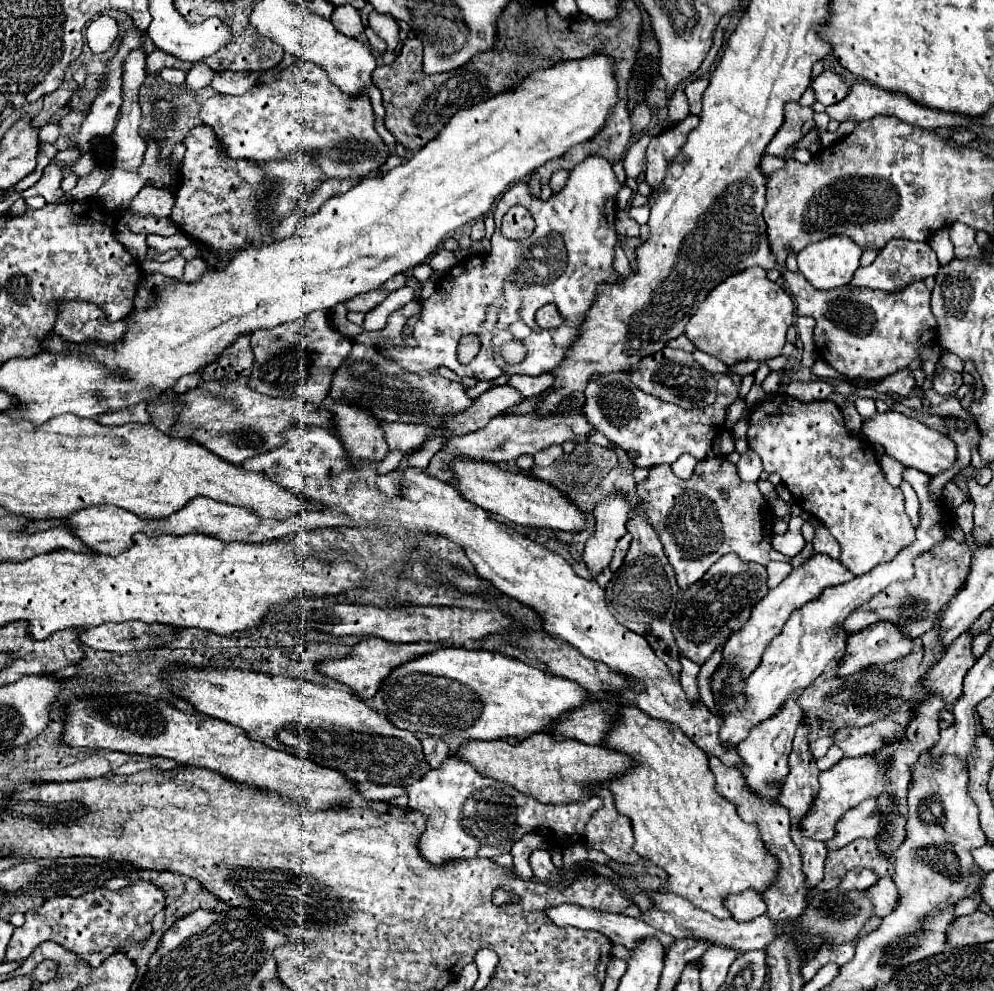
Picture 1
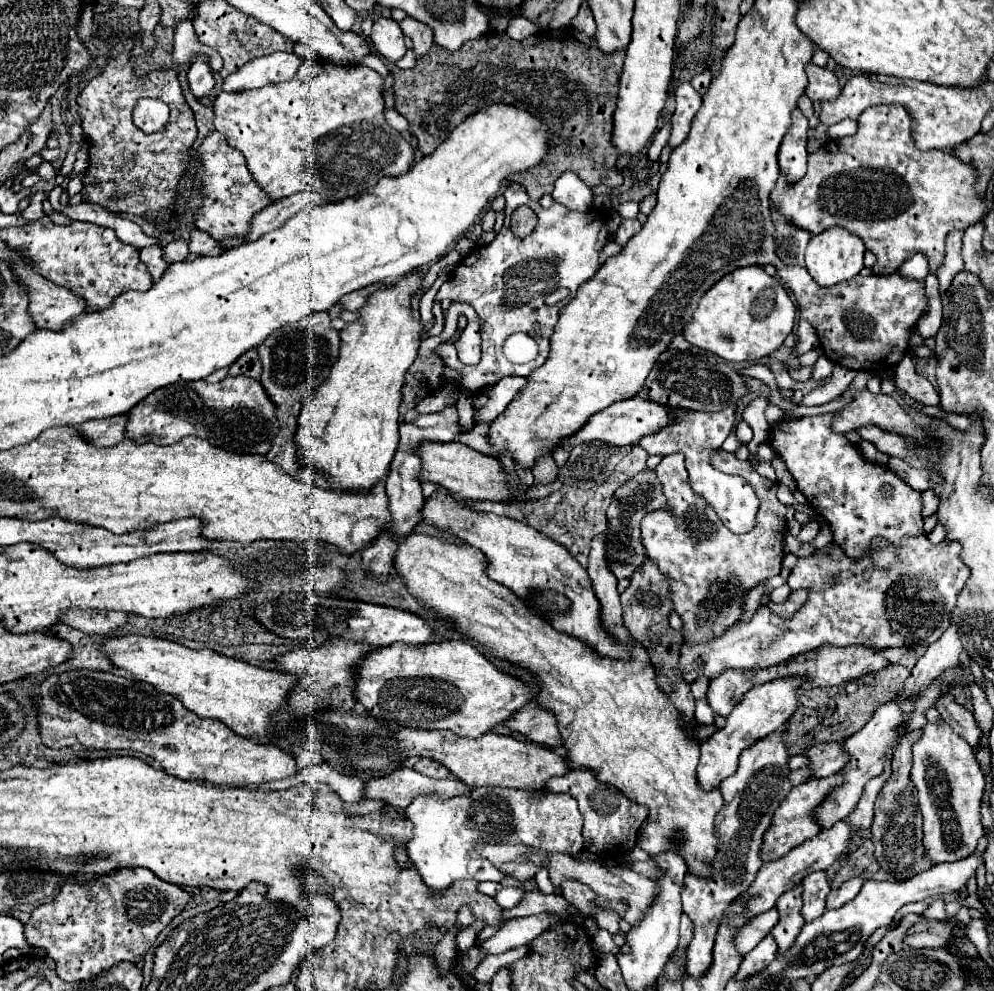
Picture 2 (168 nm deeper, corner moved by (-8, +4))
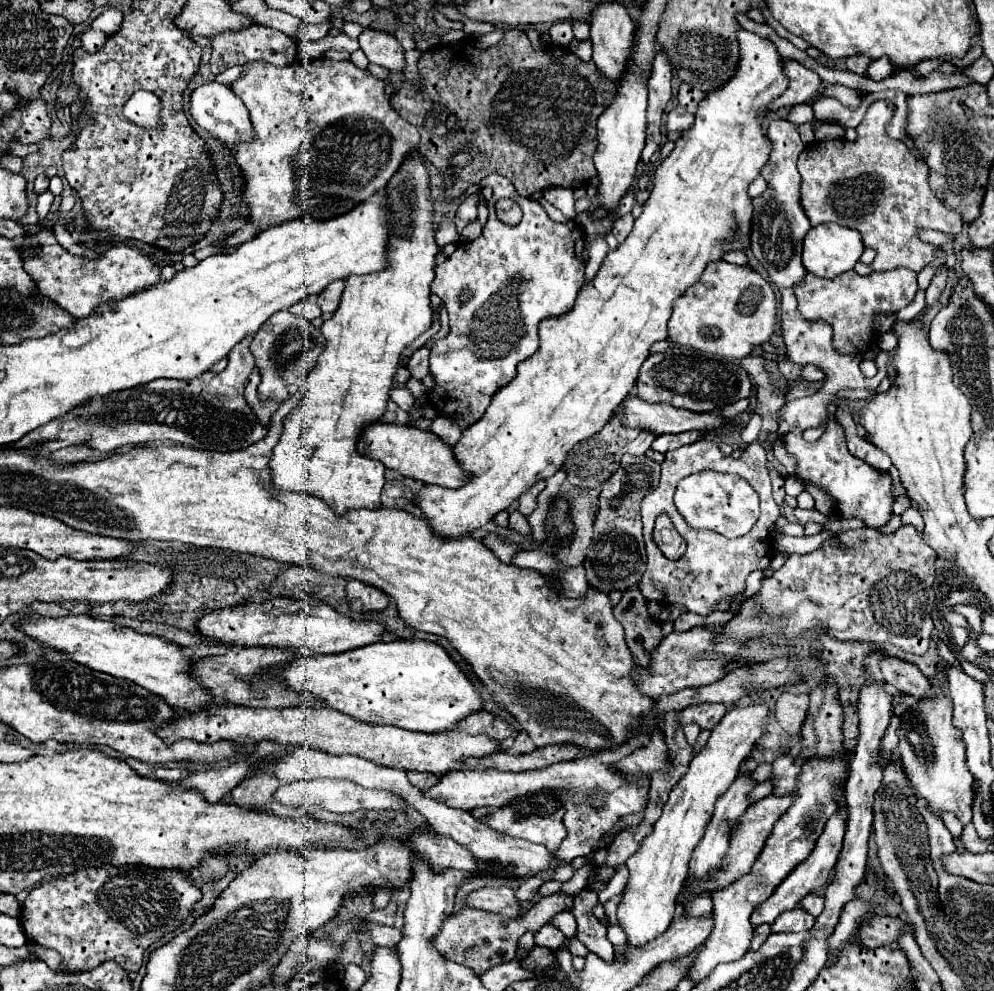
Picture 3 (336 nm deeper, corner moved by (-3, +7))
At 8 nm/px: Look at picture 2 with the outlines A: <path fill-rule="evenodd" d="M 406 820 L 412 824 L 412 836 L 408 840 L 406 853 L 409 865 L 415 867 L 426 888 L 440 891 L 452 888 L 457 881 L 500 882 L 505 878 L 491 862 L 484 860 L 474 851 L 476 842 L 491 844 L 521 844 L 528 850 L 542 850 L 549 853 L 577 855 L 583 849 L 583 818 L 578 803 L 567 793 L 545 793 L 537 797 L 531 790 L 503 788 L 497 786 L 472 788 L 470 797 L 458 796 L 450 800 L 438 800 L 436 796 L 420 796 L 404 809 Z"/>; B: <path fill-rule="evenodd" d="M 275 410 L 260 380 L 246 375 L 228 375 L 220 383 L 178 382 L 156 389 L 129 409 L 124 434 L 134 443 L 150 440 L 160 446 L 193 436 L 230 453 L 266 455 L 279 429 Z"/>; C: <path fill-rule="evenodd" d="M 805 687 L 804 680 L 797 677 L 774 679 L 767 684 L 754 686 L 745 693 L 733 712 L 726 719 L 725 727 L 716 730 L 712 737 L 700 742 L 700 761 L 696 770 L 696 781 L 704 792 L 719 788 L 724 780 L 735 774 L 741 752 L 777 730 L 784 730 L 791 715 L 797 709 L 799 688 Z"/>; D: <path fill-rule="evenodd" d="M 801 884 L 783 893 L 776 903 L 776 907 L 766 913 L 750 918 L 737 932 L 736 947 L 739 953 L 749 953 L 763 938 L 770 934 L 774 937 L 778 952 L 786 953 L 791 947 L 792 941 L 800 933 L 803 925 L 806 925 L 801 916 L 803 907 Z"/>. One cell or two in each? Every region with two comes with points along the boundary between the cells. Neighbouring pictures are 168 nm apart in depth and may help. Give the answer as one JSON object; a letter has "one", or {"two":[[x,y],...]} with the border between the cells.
{"A":"one","B":"one","C":"one","D":{"two":[[776,907],[779,918],[770,933]]}}

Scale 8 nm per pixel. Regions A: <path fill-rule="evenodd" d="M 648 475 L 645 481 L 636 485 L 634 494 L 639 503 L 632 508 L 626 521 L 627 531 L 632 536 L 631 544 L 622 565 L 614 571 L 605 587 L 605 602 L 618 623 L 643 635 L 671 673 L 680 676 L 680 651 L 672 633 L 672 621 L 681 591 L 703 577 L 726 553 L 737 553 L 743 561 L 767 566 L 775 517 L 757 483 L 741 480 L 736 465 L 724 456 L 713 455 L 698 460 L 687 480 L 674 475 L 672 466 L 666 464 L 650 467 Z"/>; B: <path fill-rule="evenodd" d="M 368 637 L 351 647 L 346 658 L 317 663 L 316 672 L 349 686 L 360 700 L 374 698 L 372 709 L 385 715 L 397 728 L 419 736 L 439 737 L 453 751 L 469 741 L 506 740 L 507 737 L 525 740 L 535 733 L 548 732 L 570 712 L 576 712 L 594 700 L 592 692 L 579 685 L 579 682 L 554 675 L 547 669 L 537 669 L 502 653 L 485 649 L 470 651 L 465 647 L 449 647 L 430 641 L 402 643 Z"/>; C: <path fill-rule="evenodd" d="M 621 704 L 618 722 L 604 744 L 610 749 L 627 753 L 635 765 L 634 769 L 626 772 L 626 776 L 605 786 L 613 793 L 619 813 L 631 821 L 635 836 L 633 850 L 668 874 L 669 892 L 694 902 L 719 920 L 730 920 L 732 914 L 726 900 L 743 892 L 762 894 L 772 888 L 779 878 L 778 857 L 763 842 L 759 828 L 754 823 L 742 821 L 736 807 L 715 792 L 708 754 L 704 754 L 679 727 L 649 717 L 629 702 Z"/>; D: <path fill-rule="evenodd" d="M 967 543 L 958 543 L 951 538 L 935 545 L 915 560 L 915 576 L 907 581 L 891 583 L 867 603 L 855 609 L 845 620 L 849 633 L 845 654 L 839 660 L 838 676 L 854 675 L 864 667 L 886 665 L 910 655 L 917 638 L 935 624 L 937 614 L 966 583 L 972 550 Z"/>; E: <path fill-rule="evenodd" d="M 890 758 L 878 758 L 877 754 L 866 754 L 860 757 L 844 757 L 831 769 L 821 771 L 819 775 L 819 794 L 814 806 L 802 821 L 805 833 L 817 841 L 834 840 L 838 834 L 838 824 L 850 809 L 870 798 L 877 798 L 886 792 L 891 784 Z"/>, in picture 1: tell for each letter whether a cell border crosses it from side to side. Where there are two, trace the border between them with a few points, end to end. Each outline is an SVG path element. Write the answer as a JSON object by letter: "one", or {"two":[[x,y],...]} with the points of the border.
{"A":{"two":[[639,502],[645,505],[647,519],[659,537],[681,590]]},"B":{"two":[[446,646],[404,662],[395,668],[378,687],[374,697]]},"C":"one","D":{"two":[[853,632],[880,620],[891,620],[906,634],[916,638]]},"E":"one"}

